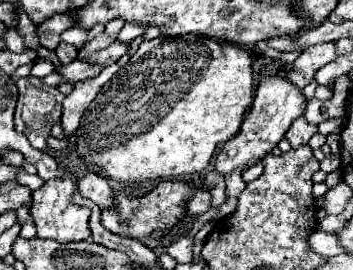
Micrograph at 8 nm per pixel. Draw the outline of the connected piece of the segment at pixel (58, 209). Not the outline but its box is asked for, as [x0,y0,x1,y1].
[30,155,90,243]

